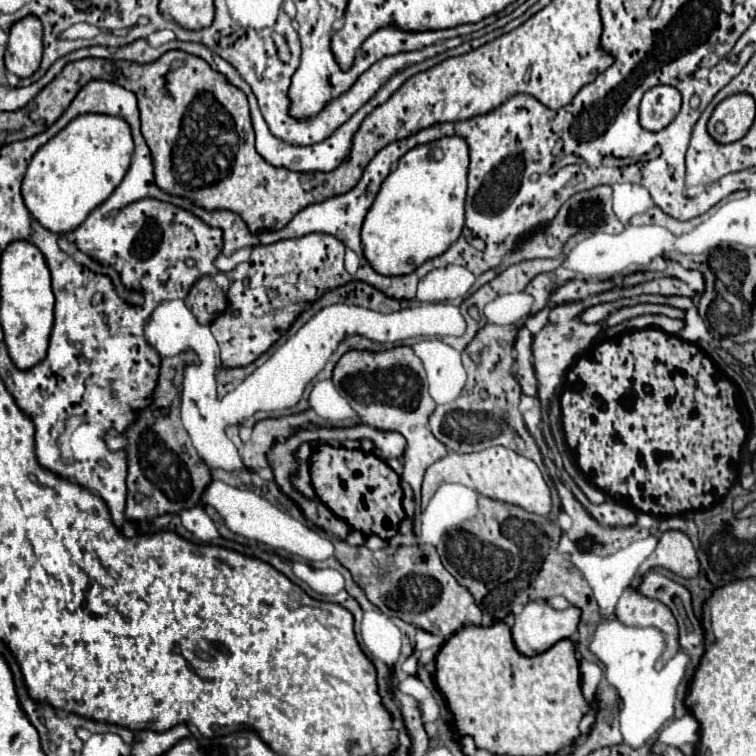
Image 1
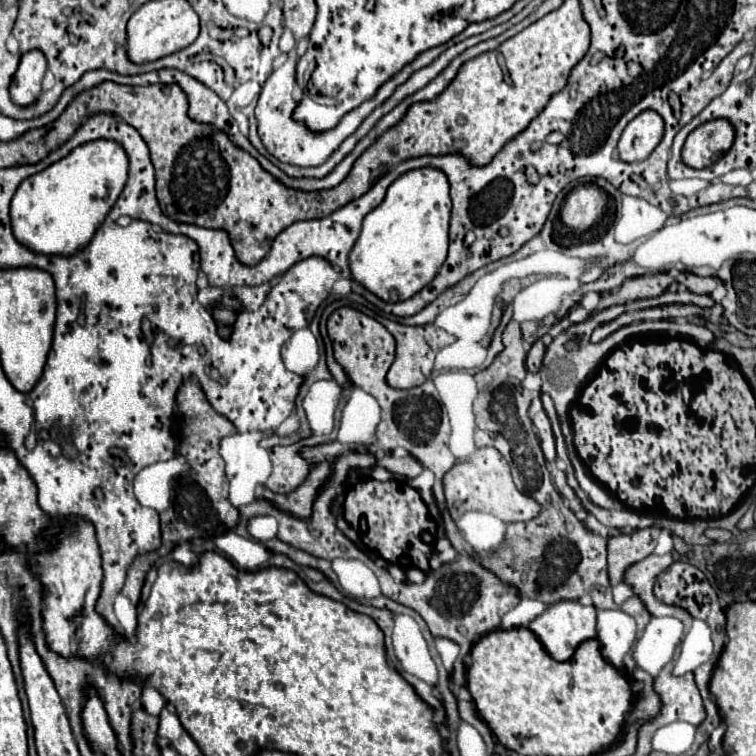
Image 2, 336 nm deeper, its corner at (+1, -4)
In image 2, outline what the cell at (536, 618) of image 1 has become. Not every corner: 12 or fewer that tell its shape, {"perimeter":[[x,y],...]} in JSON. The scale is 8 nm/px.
{"perimeter":[[560,600],[528,628],[562,662],[596,636],[596,608]]}

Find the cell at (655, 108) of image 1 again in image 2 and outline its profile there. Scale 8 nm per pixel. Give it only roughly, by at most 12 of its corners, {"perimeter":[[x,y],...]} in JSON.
{"perimeter":[[654,110],[638,114],[618,142],[624,162],[644,160],[664,136]]}

